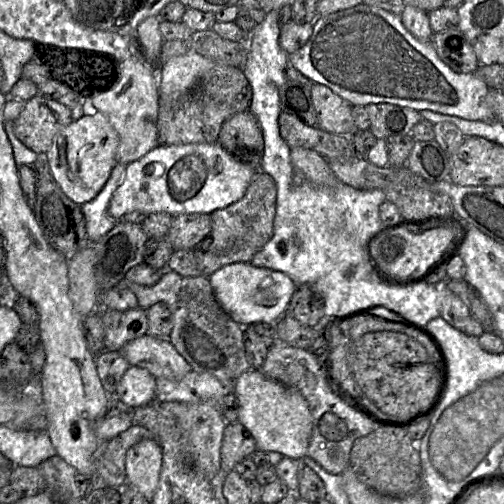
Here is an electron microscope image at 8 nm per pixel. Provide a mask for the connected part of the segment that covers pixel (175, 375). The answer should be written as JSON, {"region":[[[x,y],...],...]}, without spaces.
{"region":[[[145,334],[124,345],[119,352],[130,366],[145,369],[155,378],[178,381],[192,370],[168,339]]]}

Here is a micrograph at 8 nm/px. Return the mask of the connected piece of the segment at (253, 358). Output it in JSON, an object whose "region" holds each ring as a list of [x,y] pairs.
{"region":[[[255,323],[243,327],[245,354],[251,370],[261,371],[275,339],[275,323]]]}

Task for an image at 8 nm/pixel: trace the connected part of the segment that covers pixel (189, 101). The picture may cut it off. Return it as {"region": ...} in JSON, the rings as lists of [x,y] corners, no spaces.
{"region":[[[217,65],[180,99],[162,99],[159,95],[158,144],[180,146],[217,143],[222,125],[233,115],[248,111],[251,101],[252,87],[242,69]]]}

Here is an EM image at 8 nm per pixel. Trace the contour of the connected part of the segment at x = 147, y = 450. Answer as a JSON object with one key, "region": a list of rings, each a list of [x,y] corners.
{"region":[[[143,439],[130,447],[126,453],[126,480],[149,501],[159,483],[162,467],[162,451],[153,439]]]}

